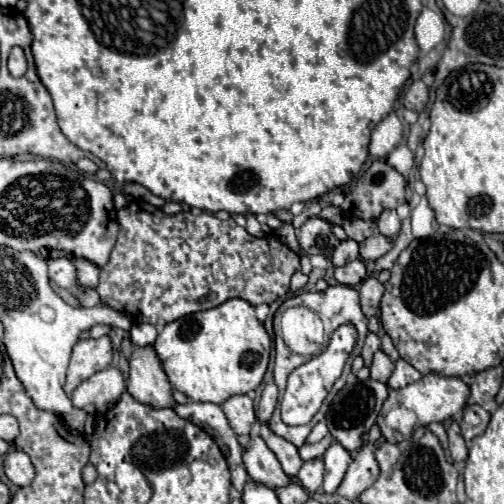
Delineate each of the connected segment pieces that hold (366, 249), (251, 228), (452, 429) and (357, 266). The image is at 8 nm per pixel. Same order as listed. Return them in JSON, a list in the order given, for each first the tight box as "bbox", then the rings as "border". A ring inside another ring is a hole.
[{"bbox":[360,233,392,261],"border":[[[378,233],[378,235],[372,235],[360,243],[360,257],[364,261],[376,261],[384,253],[388,253],[390,249],[392,249],[390,237],[384,237]]]},{"bbox":[248,215,270,237],"border":[[[248,215],[248,233],[252,233],[254,237],[264,237],[270,233],[270,229],[266,225],[260,225],[254,215]]]},{"bbox":[448,421,468,461],"border":[[[456,421],[448,427],[448,439],[450,439],[450,455],[452,455],[452,459],[454,461],[466,461],[468,447],[466,447],[466,441],[464,441]]]},{"bbox":[334,259,366,285],"border":[[[354,259],[354,261],[348,261],[346,265],[342,267],[336,267],[334,269],[334,277],[338,283],[342,285],[358,285],[366,279],[366,267],[364,267],[364,261],[362,259]]]}]

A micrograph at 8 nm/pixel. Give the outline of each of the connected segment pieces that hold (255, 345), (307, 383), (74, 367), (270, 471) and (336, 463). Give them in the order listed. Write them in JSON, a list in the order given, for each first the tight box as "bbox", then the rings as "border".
[{"bbox":[154,299,270,405],"border":[[[228,299],[214,309],[198,311],[196,315],[168,323],[158,333],[158,339],[154,341],[154,349],[174,389],[182,391],[190,401],[206,401],[206,403],[220,405],[228,397],[254,391],[262,383],[262,377],[268,367],[268,357],[270,357],[270,337],[264,325],[256,319],[254,307],[248,301]]]},{"bbox":[280,323,358,425],"border":[[[352,323],[340,325],[334,331],[326,351],[322,351],[318,357],[312,357],[308,363],[300,365],[300,369],[292,371],[292,375],[287,380],[288,387],[286,387],[284,399],[280,403],[280,407],[282,407],[282,421],[286,425],[304,425],[304,423],[310,421],[310,417],[314,417],[314,413],[320,409],[324,397],[330,393],[334,381],[342,375],[342,369],[344,369],[352,349],[354,349],[356,341],[358,341],[356,327]]]},{"bbox":[66,337,112,393],"border":[[[110,337],[100,339],[86,339],[78,341],[72,351],[70,369],[68,369],[68,381],[66,381],[66,393],[72,393],[80,381],[86,381],[90,375],[94,375],[100,369],[106,369],[112,361],[112,341]]]},{"bbox":[244,435,290,489],"border":[[[250,435],[250,441],[244,451],[244,463],[248,475],[260,485],[266,485],[270,489],[290,485],[290,477],[280,469],[276,455],[264,445],[262,437],[258,435]]]},{"bbox":[322,443,352,495],"border":[[[334,443],[328,449],[328,453],[324,455],[326,471],[324,471],[324,483],[322,483],[322,489],[324,489],[326,495],[336,493],[338,485],[342,483],[342,479],[346,475],[346,469],[348,469],[350,461],[352,461],[350,453],[340,443]]]}]

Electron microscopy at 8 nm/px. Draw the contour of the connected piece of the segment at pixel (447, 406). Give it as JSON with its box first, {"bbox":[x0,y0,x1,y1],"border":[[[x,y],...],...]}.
{"bbox":[398,373,470,425],"border":[[[434,373],[424,375],[420,381],[398,389],[398,399],[406,403],[406,409],[416,413],[420,425],[434,421],[442,423],[450,417],[456,417],[464,409],[468,395],[470,387],[462,379],[442,377]]]}

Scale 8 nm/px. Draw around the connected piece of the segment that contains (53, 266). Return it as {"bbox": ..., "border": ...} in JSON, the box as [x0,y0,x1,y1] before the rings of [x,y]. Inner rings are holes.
{"bbox":[48,257,78,289],"border":[[[68,257],[48,259],[48,275],[58,287],[64,287],[64,289],[72,289],[78,283],[76,267]]]}

